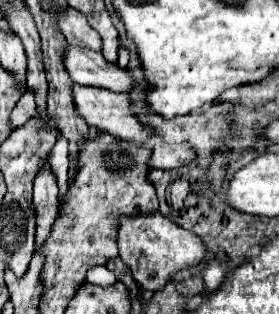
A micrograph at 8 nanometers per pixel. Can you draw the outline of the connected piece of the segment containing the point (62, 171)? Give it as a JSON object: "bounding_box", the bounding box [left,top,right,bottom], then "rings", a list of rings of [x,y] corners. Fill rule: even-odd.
{"bounding_box":[50,138,68,204],"rings":[[[60,138],[50,152],[50,168],[58,180],[58,190],[60,190],[58,202],[62,204],[62,196],[68,190],[68,186],[66,186],[68,184],[68,144],[64,138]]]}

